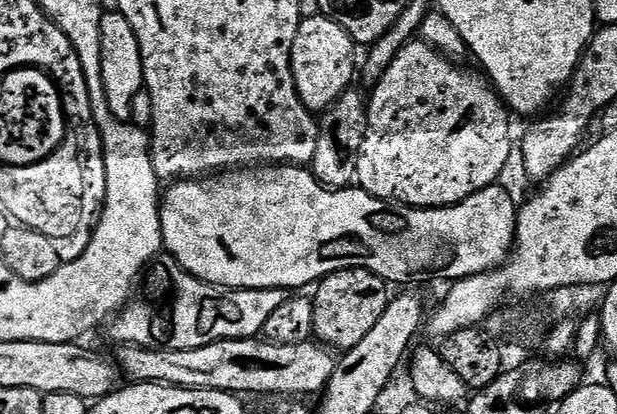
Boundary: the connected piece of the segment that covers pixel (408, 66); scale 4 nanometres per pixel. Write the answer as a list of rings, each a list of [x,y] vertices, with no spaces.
[[[414,40],[409,42],[398,54],[395,60],[383,72],[383,76],[377,81],[376,86],[372,87],[371,93],[367,98],[369,107],[369,117],[365,128],[365,139],[363,148],[357,153],[357,176],[356,185],[367,191],[371,196],[384,198],[387,202],[396,202],[403,206],[415,206],[418,208],[428,208],[431,206],[454,206],[463,200],[467,200],[475,192],[483,188],[494,185],[497,178],[505,170],[505,165],[509,162],[509,157],[515,154],[515,138],[509,135],[510,111],[507,109],[500,97],[491,89],[490,83],[486,81],[480,73],[468,74],[465,70],[460,70],[456,61],[444,58],[437,50],[432,50],[423,41]]]

